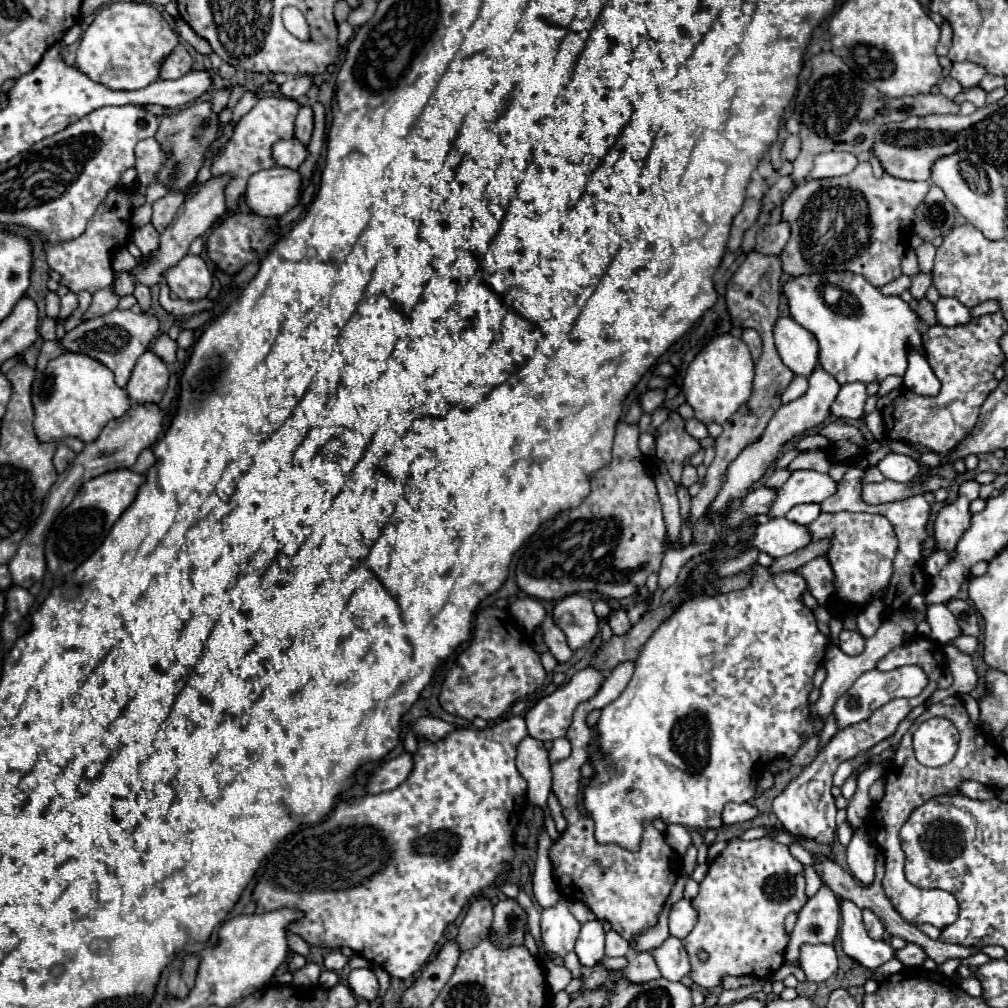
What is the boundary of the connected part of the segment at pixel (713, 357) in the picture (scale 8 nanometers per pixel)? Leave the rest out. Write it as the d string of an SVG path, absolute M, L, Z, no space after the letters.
M732 333L716 335L688 365L682 377L686 401L694 407L694 415L702 423L724 423L734 411L750 399L754 377L754 361L746 343Z

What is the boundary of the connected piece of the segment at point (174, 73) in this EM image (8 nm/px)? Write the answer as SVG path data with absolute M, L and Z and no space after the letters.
M178 43L178 47L168 55L166 63L162 65L160 77L162 79L180 79L192 69L192 63L194 61L192 61L190 53L186 51L186 47L182 43Z

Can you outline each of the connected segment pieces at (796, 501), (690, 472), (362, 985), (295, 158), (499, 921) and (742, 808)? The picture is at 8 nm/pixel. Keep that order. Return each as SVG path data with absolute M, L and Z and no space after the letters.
M794 471L790 479L776 491L772 507L768 511L770 519L784 517L794 505L820 503L822 499L834 495L836 483L818 471Z
M686 465L686 467L684 467L684 471L682 471L682 477L680 477L680 485L682 485L684 489L688 489L688 487L690 487L690 485L694 485L694 483L698 483L696 467Z
M352 969L348 975L348 987L362 999L374 1001L378 997L378 979L372 969Z
M298 139L278 141L272 145L272 159L278 167L298 169L300 163L306 159L306 145L298 143Z
M512 899L500 901L494 907L492 921L492 933L496 937L496 943L500 947L510 947L510 943L524 943L524 931L528 931L524 909Z
M728 803L722 811L722 821L724 825L736 825L736 823L754 819L756 815L758 815L758 809L750 803Z

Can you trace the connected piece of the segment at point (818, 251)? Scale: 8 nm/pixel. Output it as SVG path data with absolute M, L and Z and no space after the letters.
M858 163L858 167L842 177L812 179L794 187L794 191L782 203L782 219L790 223L790 239L780 253L782 269L786 275L808 275L830 271L852 271L864 275L874 287L882 287L902 275L900 263L908 249L906 233L912 227L916 207L924 201L930 189L928 181L906 181L884 173L876 177L870 163Z

